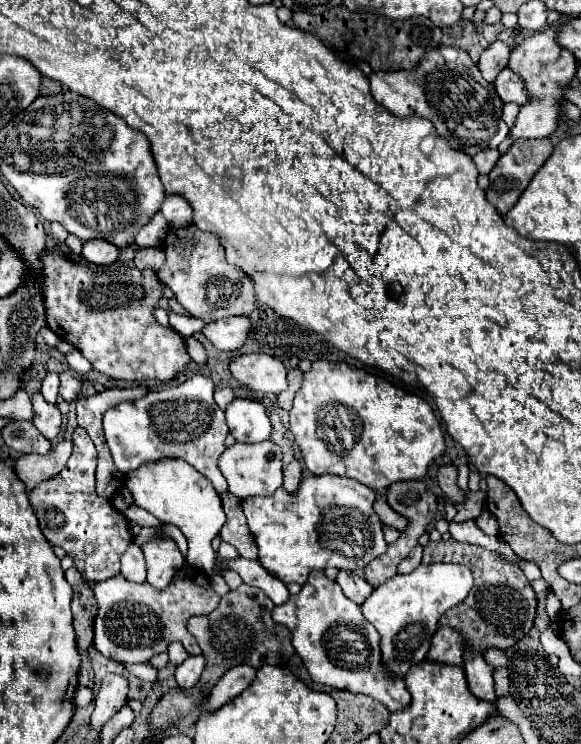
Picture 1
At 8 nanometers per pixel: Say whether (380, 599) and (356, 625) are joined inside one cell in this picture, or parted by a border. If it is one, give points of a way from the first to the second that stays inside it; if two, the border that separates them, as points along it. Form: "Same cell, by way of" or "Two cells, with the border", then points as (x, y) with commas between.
Two cells, with the border (361, 606), (366, 621), (369, 621), (377, 628), (380, 636), (381, 666), (387, 672), (391, 672), (393, 678), (404, 678)

